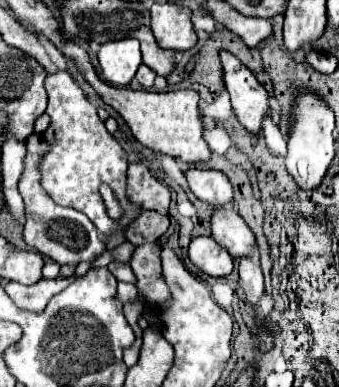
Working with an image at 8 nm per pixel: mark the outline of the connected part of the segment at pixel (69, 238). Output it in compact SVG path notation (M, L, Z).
M31 134L27 138L25 170L23 170L23 176L19 182L19 190L21 190L21 196L25 200L25 210L27 210L27 222L23 226L23 238L25 238L29 248L49 256L57 264L93 262L105 250L105 242L97 236L93 222L83 212L55 204L49 198L49 194L39 186L39 162L41 162L45 150L47 150L47 144L41 138L41 134Z

